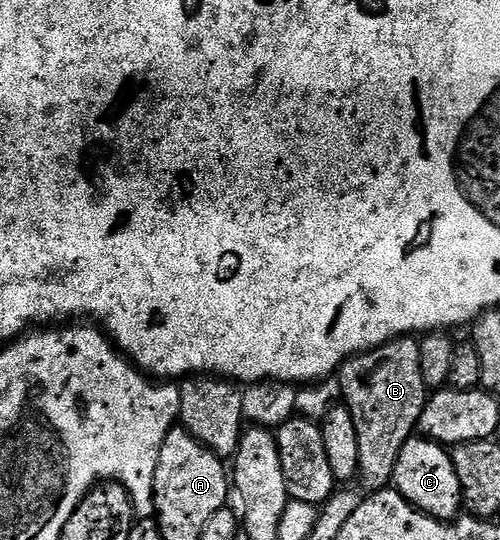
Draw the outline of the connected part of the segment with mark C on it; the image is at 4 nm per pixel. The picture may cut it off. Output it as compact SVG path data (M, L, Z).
M412 438L405 442L395 459L393 488L414 508L438 520L454 521L464 507L461 482L457 478L450 451L444 445L426 438Z

